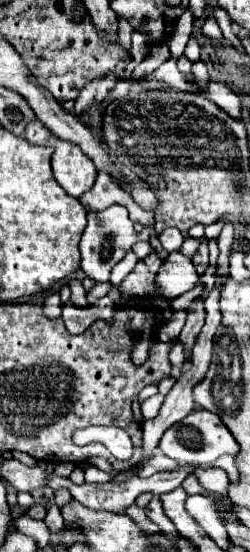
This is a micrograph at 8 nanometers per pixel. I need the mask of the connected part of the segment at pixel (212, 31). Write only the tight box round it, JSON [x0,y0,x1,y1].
[202,16,224,41]

